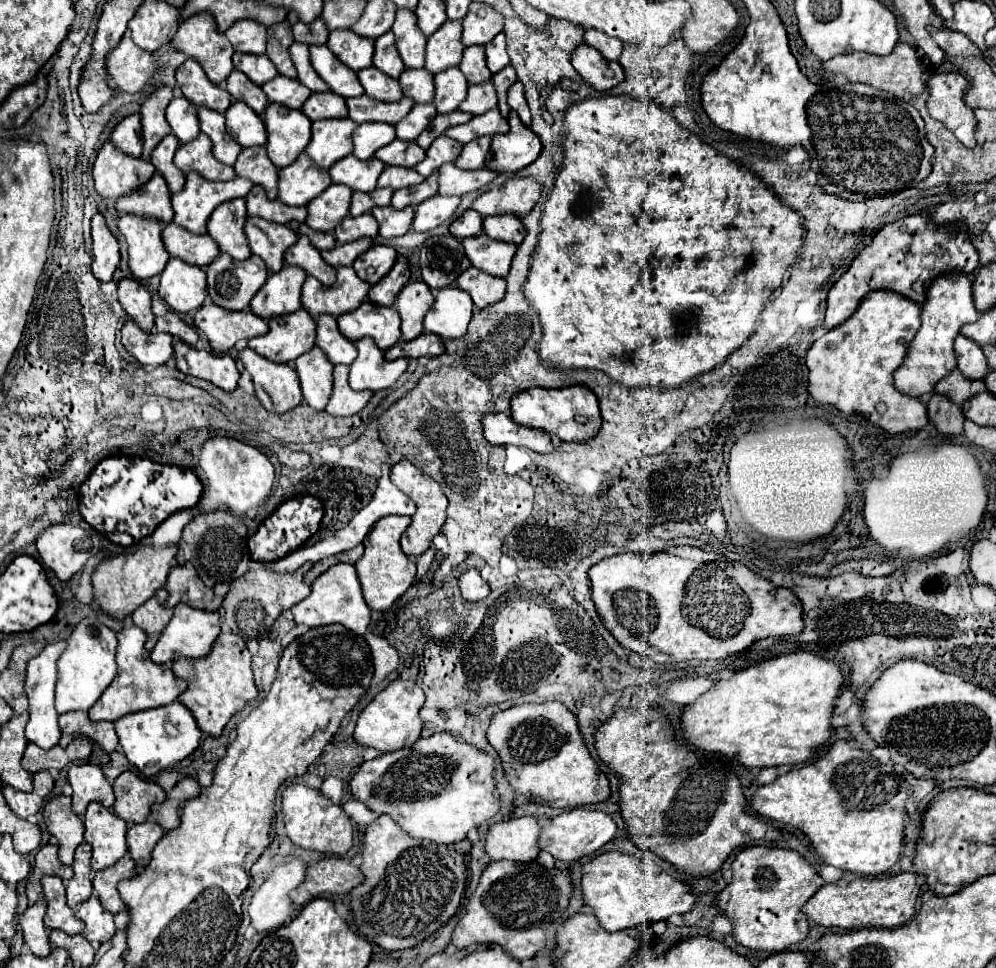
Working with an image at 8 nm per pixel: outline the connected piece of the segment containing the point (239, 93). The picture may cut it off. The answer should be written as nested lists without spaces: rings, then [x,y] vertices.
[[[232,70],[232,74],[226,80],[226,88],[232,94],[232,98],[248,104],[256,114],[264,114],[268,106],[268,98],[260,86],[256,86],[250,78],[244,76],[244,72]]]

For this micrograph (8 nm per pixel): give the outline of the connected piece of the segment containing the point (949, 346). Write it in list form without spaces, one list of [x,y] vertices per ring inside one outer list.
[[[952,274],[938,278],[928,292],[926,302],[922,304],[922,326],[908,348],[904,364],[894,372],[896,388],[906,394],[920,398],[934,390],[934,384],[948,376],[956,368],[954,338],[958,336],[964,324],[978,320],[978,310],[972,300],[972,284],[964,274]]]

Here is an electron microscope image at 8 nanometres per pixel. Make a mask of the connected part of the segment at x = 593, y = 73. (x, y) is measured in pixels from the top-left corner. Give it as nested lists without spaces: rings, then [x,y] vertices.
[[[580,44],[572,52],[570,64],[586,84],[590,84],[594,90],[600,90],[600,92],[610,90],[624,80],[622,66],[618,62],[606,60],[596,48],[588,44]]]

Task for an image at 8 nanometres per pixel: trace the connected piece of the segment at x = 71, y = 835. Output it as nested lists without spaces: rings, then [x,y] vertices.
[[[54,796],[44,806],[44,824],[58,838],[58,856],[62,864],[72,864],[74,850],[84,840],[84,824],[70,808],[70,796]]]

